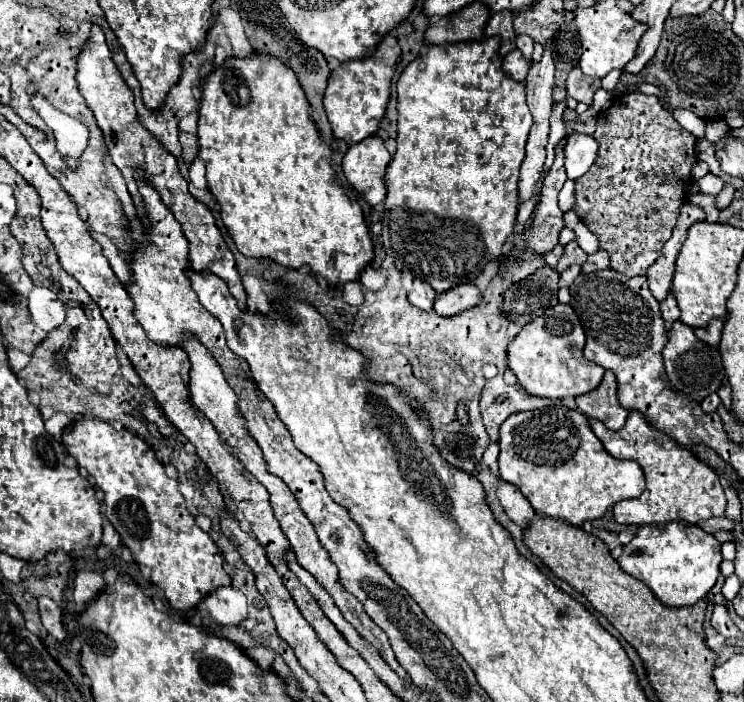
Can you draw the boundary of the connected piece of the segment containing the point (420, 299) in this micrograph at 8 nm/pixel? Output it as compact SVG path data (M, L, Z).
M423 280L413 282L413 292L409 292L409 302L413 306L431 312L435 298L437 298L437 292L433 292L433 288L429 288L429 284L423 284Z

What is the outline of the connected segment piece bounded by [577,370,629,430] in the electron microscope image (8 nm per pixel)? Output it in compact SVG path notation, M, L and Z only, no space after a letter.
M609 370L605 372L599 388L577 396L577 408L587 418L595 418L603 422L609 430L621 430L629 416L629 410L625 410L617 402L617 382L613 372Z

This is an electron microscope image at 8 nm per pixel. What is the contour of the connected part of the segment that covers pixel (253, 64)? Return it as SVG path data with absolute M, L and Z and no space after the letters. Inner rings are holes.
M253 52L247 58L225 58L223 64L215 66L203 84L197 138L199 156L207 168L207 186L221 204L221 218L241 254L271 258L287 268L309 264L329 284L345 284L359 278L359 272L373 258L373 242L363 222L363 212L335 184L331 148L319 138L297 74L283 60Z

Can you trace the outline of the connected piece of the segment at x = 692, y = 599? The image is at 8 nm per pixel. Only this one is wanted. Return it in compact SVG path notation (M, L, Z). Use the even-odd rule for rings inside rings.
M687 522L665 524L665 528L641 526L617 558L619 566L633 578L645 582L665 606L693 606L703 600L717 582L721 560L721 542Z

